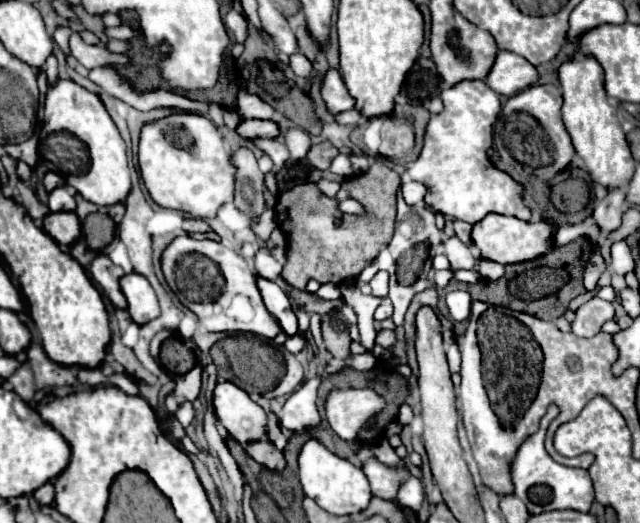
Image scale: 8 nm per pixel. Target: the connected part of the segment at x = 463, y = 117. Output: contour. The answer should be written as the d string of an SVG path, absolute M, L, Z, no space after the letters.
M464 79L452 87L444 87L442 103L442 113L432 115L428 121L424 147L418 159L406 165L406 179L420 181L426 187L424 203L436 213L472 225L488 213L530 221L530 209L524 205L526 187L506 171L494 167L486 155L492 145L492 125L500 113L498 93L480 79Z

